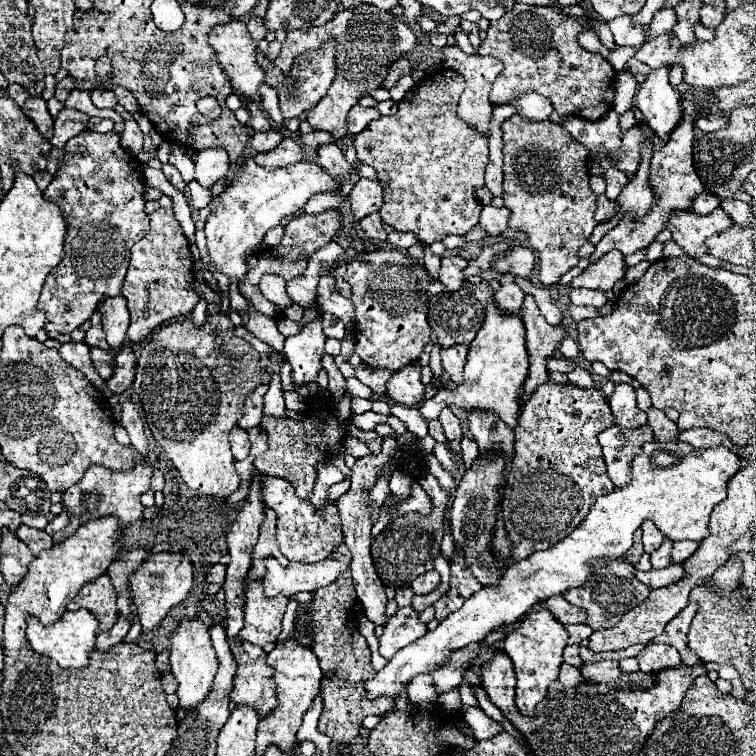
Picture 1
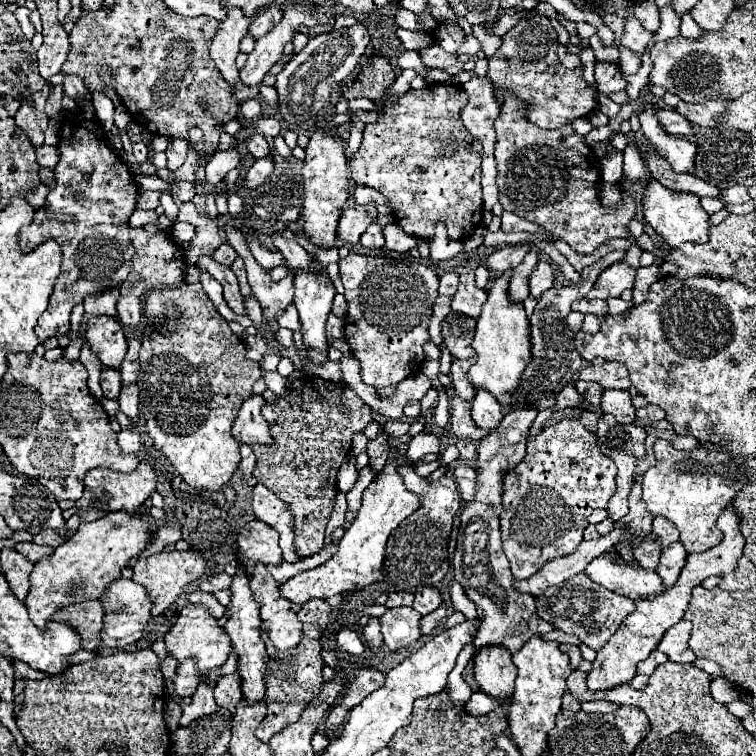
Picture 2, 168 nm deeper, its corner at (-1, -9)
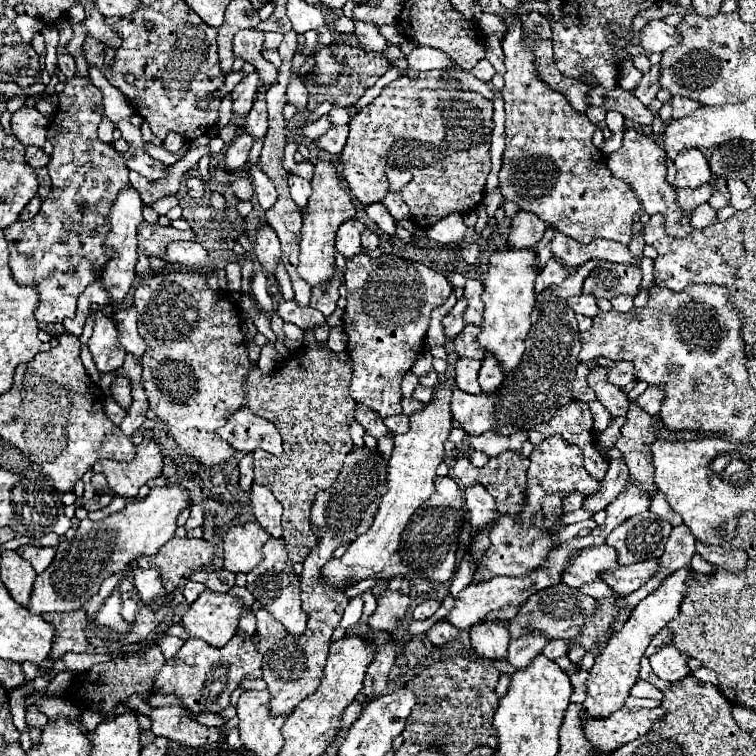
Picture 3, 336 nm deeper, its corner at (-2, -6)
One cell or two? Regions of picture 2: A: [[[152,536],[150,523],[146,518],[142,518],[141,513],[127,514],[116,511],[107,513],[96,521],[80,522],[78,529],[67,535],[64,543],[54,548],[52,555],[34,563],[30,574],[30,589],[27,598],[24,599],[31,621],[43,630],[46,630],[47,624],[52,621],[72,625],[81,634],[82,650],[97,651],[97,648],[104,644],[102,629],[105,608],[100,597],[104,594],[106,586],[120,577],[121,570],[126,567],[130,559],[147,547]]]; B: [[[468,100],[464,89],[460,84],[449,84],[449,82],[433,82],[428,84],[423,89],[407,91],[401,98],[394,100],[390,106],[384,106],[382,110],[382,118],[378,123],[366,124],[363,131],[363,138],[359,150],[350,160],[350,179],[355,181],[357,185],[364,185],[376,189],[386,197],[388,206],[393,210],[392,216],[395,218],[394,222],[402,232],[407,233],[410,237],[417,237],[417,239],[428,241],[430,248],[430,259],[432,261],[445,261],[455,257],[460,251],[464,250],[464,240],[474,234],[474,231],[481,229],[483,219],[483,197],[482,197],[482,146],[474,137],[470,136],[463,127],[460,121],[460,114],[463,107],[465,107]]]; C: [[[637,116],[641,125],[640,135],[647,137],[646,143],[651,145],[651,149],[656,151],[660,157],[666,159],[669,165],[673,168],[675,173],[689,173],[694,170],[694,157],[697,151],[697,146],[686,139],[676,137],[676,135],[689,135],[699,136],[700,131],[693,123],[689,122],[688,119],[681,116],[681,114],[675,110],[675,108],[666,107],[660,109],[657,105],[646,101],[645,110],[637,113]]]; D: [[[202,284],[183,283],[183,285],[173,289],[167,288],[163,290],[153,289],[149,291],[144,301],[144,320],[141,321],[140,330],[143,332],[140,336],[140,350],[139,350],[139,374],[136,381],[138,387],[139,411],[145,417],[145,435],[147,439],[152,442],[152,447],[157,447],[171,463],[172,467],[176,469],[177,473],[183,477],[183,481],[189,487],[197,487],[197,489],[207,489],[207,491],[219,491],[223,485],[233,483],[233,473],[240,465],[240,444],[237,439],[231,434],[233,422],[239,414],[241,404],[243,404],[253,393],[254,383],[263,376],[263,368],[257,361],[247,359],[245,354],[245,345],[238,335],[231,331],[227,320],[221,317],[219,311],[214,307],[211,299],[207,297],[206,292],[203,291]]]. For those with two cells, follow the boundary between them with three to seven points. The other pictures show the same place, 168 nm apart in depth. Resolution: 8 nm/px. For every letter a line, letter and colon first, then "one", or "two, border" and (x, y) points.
A: two, border (99, 598), (72, 602), (57, 610), (50, 617), (52, 620)
B: two, border (463, 241), (452, 240), (446, 234), (445, 223), (438, 221), (429, 242)
C: two, border (660, 109), (655, 113), (658, 121), (668, 132), (675, 135)
D: one

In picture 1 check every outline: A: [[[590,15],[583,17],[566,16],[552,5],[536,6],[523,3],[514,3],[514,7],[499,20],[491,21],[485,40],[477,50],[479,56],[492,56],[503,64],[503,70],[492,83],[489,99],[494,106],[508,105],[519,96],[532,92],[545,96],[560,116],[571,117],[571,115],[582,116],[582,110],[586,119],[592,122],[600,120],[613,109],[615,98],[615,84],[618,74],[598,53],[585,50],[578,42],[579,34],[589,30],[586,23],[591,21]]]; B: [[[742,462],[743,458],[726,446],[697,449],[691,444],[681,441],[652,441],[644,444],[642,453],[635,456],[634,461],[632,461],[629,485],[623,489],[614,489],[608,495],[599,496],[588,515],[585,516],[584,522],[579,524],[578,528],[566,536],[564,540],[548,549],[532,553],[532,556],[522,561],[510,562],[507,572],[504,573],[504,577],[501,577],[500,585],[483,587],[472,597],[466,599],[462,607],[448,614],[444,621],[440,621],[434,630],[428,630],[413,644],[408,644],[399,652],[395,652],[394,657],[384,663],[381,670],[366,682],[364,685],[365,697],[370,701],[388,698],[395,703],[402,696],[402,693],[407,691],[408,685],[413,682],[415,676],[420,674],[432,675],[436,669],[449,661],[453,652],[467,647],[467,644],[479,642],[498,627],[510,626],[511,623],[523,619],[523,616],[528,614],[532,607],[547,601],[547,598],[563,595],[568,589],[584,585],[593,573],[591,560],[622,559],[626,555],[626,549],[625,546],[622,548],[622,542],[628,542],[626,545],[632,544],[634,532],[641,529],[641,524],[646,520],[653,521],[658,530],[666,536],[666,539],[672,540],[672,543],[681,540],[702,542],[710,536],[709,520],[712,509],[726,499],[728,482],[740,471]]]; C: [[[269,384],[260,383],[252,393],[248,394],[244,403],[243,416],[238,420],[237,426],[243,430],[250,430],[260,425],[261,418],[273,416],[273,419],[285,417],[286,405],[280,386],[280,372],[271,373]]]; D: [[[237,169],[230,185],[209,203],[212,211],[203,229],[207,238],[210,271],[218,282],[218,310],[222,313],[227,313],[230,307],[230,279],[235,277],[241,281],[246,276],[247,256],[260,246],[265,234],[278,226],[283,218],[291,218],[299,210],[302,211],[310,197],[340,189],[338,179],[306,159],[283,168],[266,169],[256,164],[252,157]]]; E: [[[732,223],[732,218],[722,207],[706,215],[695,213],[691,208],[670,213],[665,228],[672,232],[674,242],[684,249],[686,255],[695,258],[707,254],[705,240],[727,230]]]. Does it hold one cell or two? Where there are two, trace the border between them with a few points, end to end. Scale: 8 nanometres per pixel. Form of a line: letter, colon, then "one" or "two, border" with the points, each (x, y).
A: one
B: one
C: two, border (267, 384), (267, 390), (262, 398), (263, 414)
D: one
E: one

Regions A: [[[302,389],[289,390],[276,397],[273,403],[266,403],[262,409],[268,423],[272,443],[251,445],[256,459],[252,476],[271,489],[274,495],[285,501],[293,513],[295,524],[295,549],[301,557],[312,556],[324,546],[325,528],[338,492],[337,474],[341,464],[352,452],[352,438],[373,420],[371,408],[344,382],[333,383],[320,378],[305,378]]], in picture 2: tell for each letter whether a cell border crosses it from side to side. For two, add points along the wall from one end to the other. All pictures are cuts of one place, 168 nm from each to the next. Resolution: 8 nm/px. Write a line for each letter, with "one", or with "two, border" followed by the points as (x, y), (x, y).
A: one

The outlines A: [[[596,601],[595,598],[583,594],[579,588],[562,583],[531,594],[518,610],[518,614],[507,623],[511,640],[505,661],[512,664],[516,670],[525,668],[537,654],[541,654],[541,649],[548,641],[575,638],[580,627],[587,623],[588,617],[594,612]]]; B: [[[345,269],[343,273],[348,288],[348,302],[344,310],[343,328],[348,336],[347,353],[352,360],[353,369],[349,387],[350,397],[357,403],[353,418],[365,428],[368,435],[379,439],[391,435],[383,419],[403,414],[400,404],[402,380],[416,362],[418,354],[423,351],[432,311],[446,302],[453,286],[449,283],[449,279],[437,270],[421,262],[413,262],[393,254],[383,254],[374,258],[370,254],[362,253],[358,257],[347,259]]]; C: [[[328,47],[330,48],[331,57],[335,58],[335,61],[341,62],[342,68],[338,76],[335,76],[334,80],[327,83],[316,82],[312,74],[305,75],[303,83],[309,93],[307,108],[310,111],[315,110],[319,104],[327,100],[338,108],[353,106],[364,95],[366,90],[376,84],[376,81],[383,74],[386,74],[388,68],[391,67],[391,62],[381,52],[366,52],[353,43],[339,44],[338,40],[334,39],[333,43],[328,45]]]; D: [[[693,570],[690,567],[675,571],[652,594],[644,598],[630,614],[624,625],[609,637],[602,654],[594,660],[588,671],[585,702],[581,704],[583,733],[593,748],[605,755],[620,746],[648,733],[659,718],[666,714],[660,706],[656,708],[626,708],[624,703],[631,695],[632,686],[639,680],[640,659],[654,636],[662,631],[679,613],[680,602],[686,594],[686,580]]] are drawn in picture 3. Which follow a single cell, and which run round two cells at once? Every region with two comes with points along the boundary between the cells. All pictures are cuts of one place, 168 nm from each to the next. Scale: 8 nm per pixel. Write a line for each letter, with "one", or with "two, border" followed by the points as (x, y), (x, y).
A: two, border (510, 638), (522, 637), (536, 632), (549, 640)
B: two, border (356, 402), (359, 401), (367, 405), (382, 419)
C: one
D: two, border (623, 707), (607, 717), (593, 717), (590, 720), (582, 720)

